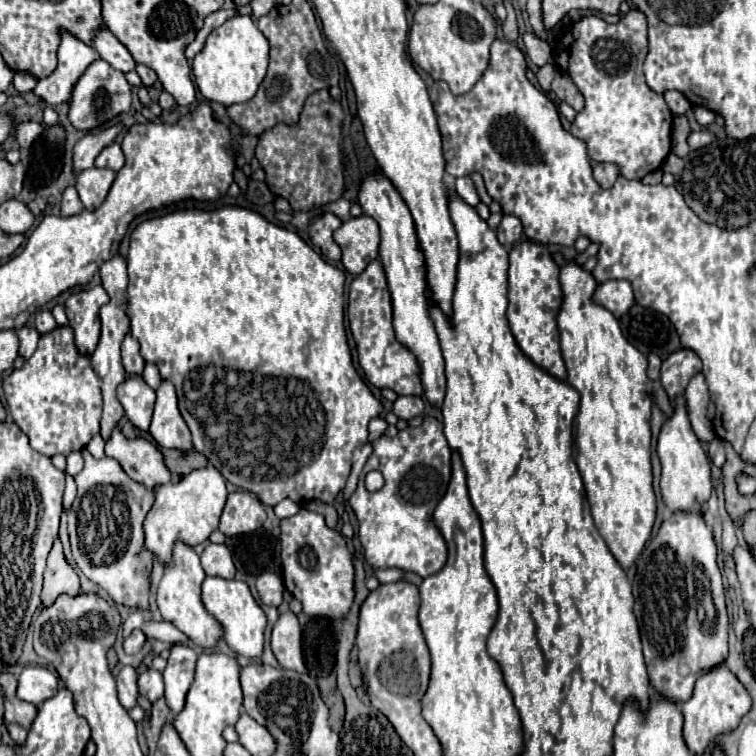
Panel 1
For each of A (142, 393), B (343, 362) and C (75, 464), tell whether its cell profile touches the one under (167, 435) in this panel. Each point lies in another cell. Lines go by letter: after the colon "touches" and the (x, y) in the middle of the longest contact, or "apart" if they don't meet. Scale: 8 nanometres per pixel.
A: touches (152, 410)
B: touches (180, 410)
C: apart

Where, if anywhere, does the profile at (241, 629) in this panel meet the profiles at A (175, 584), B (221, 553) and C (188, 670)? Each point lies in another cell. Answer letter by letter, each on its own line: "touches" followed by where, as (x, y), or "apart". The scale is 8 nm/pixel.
A: touches (208, 610)
B: touches (215, 575)
C: apart

